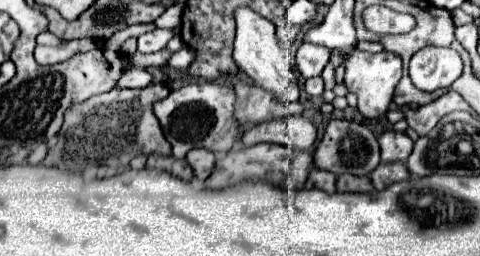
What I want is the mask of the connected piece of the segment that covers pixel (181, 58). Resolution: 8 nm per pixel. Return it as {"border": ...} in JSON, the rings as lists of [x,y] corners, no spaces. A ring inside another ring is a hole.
{"border":[[[182,48],[182,50],[178,50],[176,54],[172,54],[172,56],[168,58],[166,66],[176,68],[176,70],[182,70],[182,68],[188,68],[188,64],[190,64],[192,60],[194,60],[194,54],[190,54],[190,50]]]}

